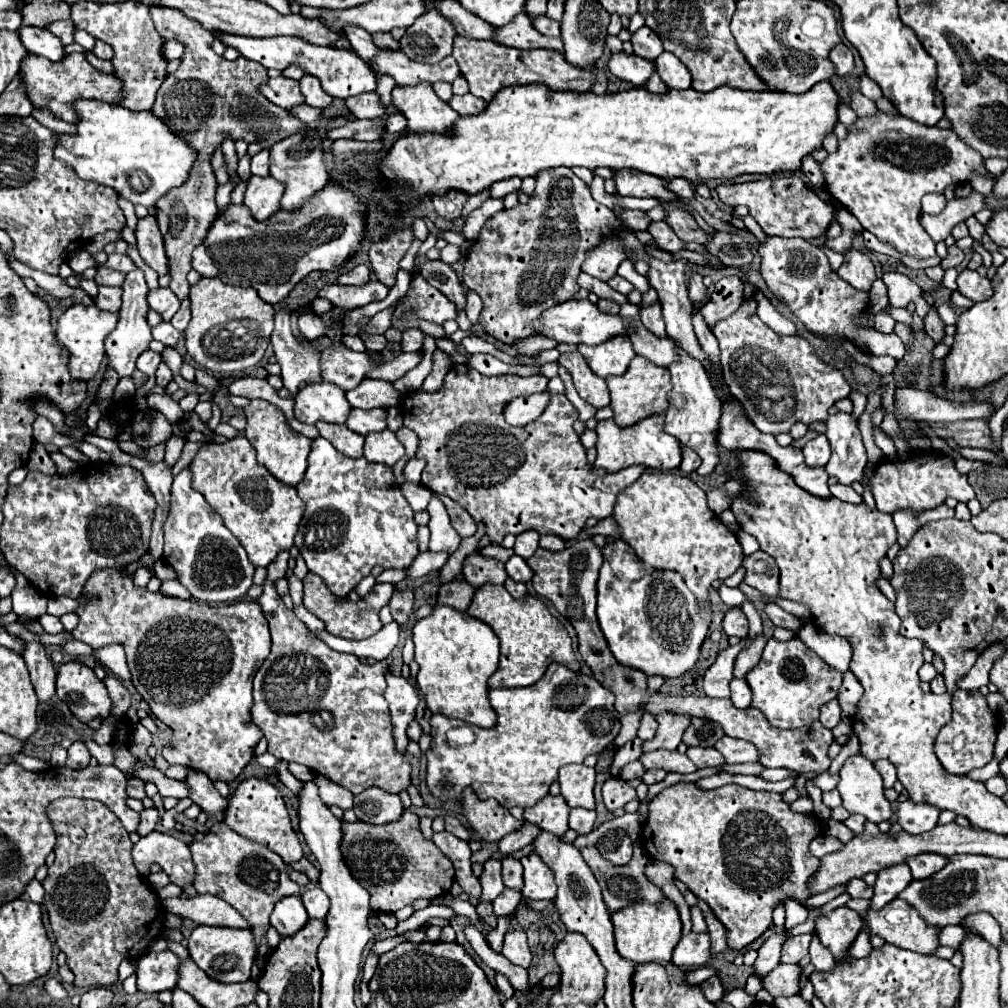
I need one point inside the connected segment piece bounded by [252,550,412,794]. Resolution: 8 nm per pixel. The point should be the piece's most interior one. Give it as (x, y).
(321, 708)

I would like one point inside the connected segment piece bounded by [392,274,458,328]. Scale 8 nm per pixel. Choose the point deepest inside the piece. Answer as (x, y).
(428, 304)

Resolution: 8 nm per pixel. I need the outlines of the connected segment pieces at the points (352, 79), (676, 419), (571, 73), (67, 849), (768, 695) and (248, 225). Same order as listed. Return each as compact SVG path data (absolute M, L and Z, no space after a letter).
M216 34L226 46L234 46L244 58L260 62L266 68L284 70L292 64L300 66L306 74L316 76L324 90L334 98L350 98L364 92L376 90L376 74L358 58L354 50L316 46L298 36L278 36L278 38L234 38L234 34Z
M678 342L674 350L678 354L678 360L668 366L668 372L672 376L672 390L668 396L668 410L664 412L664 432L678 438L684 446L692 448L702 458L702 464L698 466L696 472L700 476L706 476L706 474L711 474L718 464L718 446L716 446L714 434L718 432L722 406L706 376L704 366L696 358L692 358Z
M456 36L454 38L454 52L452 56L456 58L462 76L470 84L470 92L474 92L478 98L490 100L494 94L498 94L506 86L516 86L516 84L544 84L550 90L564 90L564 92L590 92L592 86L596 84L596 72L594 70L578 70L576 66L570 66L562 54L556 50L516 50L508 48L490 40L474 40L474 38L464 38Z
M58 798L54 800L50 806L48 806L48 818L50 822L54 824L56 832L58 832L58 840L56 840L56 846L54 846L54 854L56 854L56 860L54 864L48 868L48 876L46 880L42 882L46 894L44 894L44 906L50 914L50 926L52 926L52 932L54 932L54 938L56 938L56 944L58 948L66 954L66 964L68 968L74 972L76 980L74 984L76 986L108 986L108 984L114 984L118 980L118 964L124 960L124 958L136 958L140 954L144 954L148 950L148 946L152 944L152 940L160 934L160 930L164 928L164 908L160 906L160 902L156 900L156 894L154 890L150 890L150 886L142 880L142 876L138 874L134 862L132 862L132 856L130 856L130 850L132 850L132 842L130 842L130 836L126 832L126 828L122 826L122 822L118 822L116 814L108 810L108 806L104 806L102 802L98 800L82 800L82 798Z
M770 638L766 642L762 660L746 682L752 688L752 706L758 708L776 728L802 728L818 718L818 708L836 698L842 684L842 674L828 666L816 652L812 652L800 638L790 642L778 642Z
M328 184L322 188L316 198L306 202L302 210L288 214L288 212L276 212L266 222L252 222L250 212L240 204L230 204L228 210L214 220L214 224L208 230L206 242L198 246L192 254L192 268L200 276L212 276L220 278L226 284L234 286L252 286L268 304L282 302L290 290L312 270L336 270L340 268L360 246L360 240L364 238L364 212L366 206L360 204L358 198L354 198L350 192L344 192L340 186Z

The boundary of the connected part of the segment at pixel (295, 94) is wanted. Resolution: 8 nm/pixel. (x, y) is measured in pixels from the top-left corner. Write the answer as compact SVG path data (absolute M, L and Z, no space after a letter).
M280 75L269 78L266 84L262 84L262 94L274 102L280 108L292 110L300 104L304 104L304 94L300 92L298 81Z

